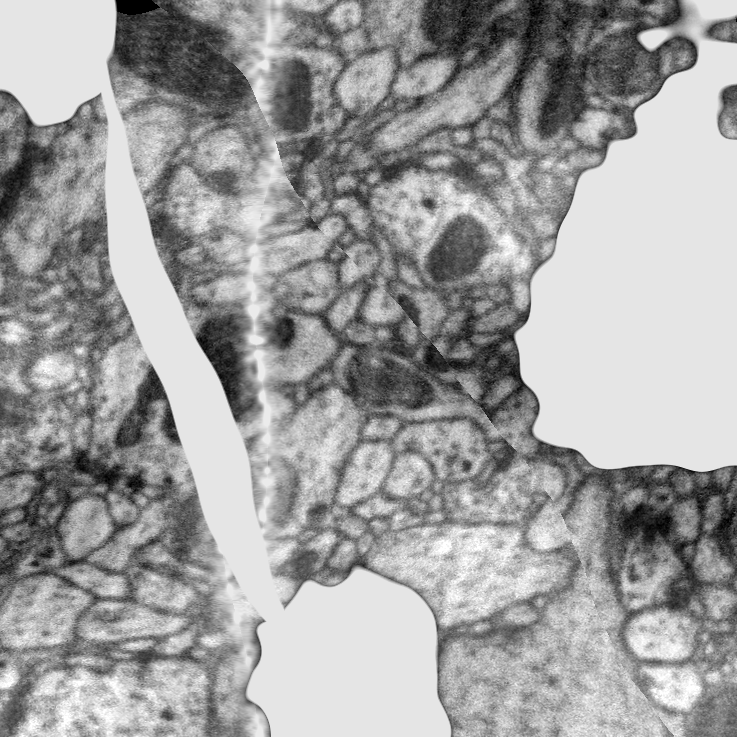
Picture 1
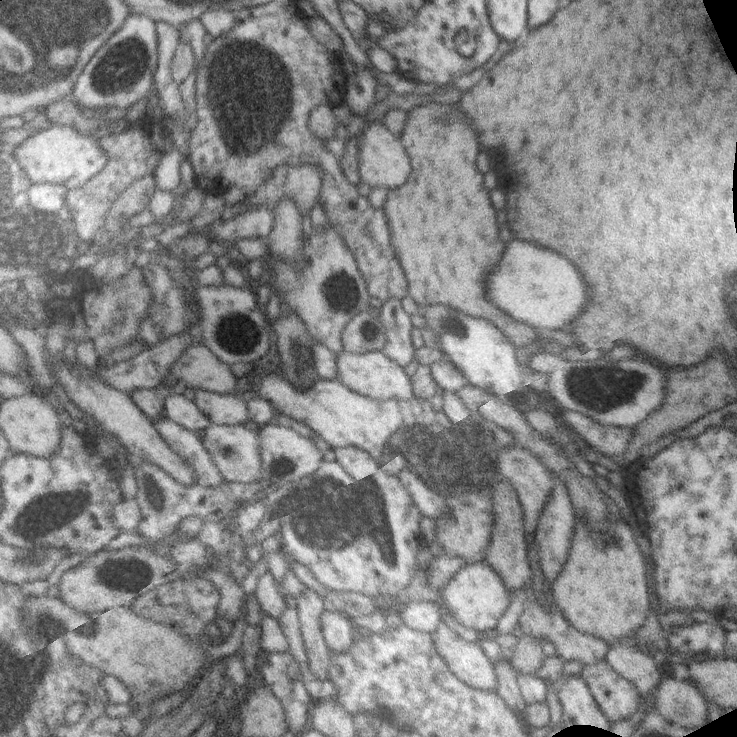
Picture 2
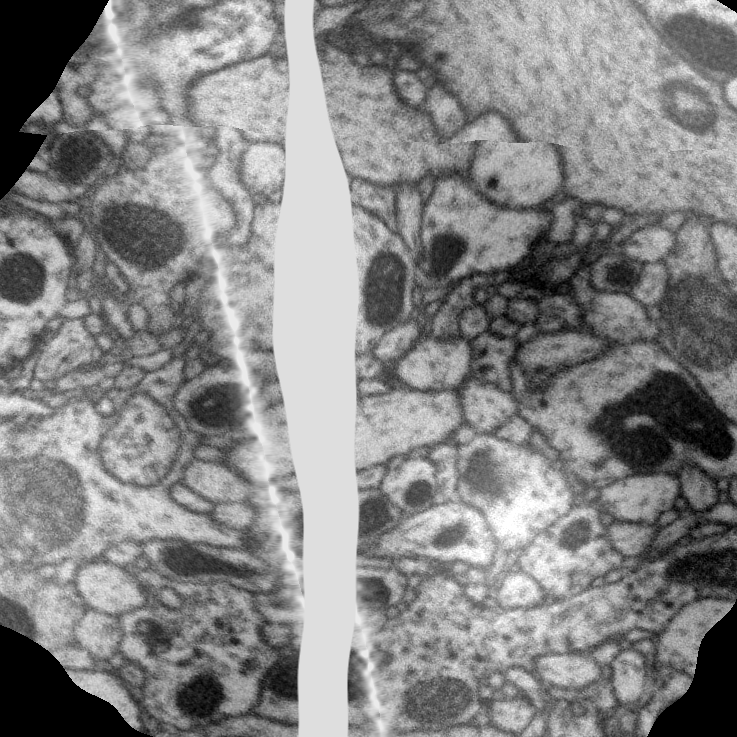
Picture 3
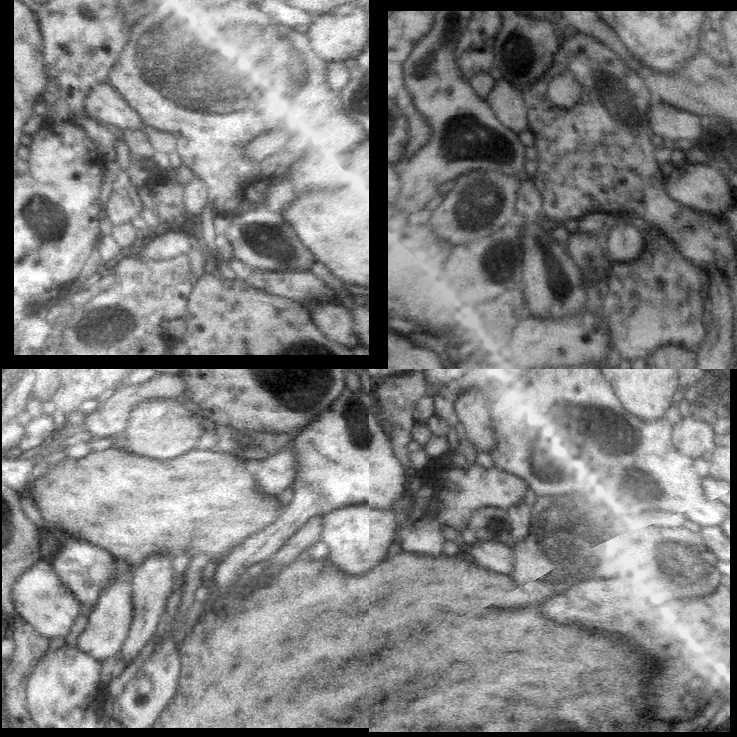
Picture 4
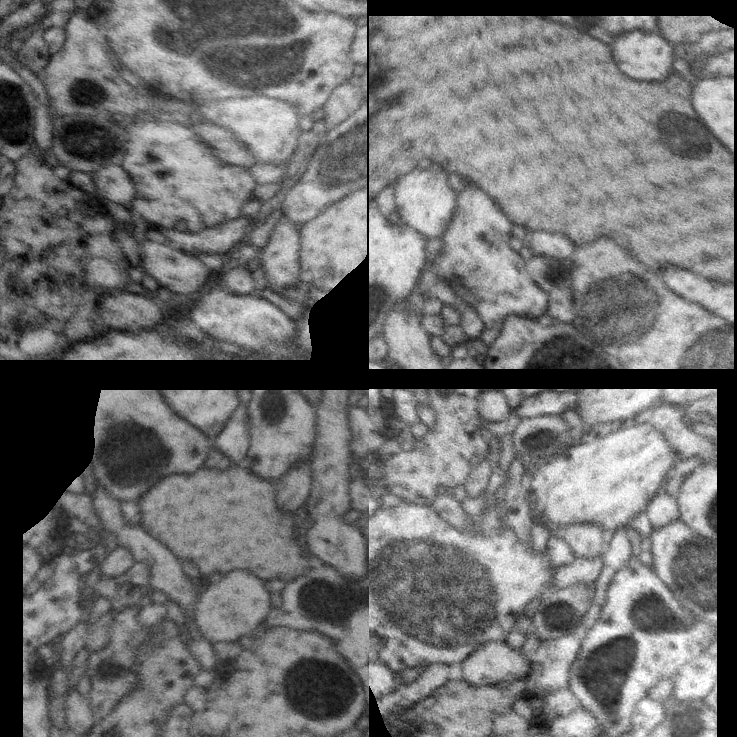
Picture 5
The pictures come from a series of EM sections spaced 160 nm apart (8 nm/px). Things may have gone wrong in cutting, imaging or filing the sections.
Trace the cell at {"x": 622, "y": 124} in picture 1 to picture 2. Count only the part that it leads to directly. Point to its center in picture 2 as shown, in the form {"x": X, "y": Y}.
{"x": 49, "y": 197}

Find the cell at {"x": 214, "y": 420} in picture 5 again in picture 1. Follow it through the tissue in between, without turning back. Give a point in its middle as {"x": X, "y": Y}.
{"x": 666, "y": 634}

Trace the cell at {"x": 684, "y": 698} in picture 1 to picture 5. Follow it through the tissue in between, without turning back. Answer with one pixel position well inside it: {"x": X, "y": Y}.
{"x": 280, "y": 423}

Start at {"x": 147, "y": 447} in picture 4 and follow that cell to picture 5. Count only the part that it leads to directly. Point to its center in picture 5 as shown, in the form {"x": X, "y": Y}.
{"x": 239, "y": 601}

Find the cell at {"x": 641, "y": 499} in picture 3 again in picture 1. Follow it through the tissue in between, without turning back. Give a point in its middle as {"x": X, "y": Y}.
{"x": 85, "y": 526}

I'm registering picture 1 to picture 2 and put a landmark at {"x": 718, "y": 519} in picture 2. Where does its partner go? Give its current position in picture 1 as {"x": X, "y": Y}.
{"x": 100, "y": 725}

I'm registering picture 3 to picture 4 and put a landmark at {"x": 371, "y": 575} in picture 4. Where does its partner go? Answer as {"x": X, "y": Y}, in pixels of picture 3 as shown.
{"x": 556, "y": 162}

